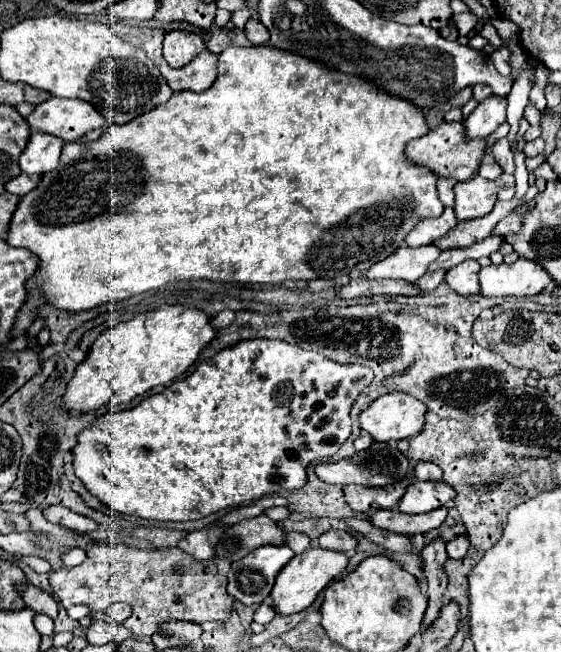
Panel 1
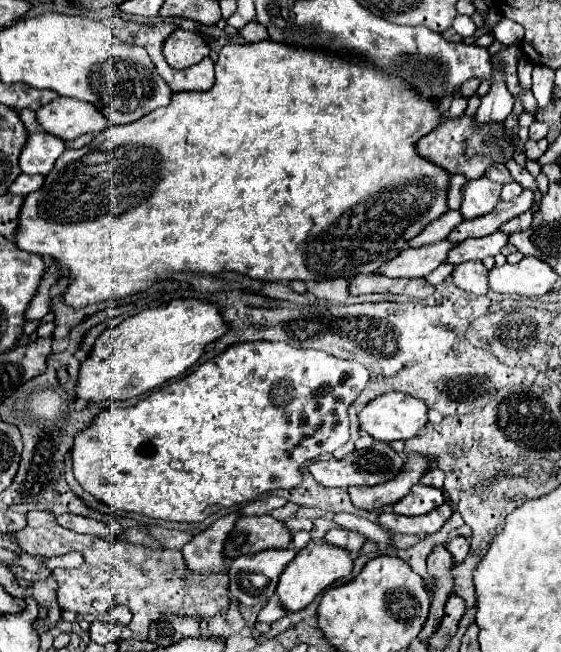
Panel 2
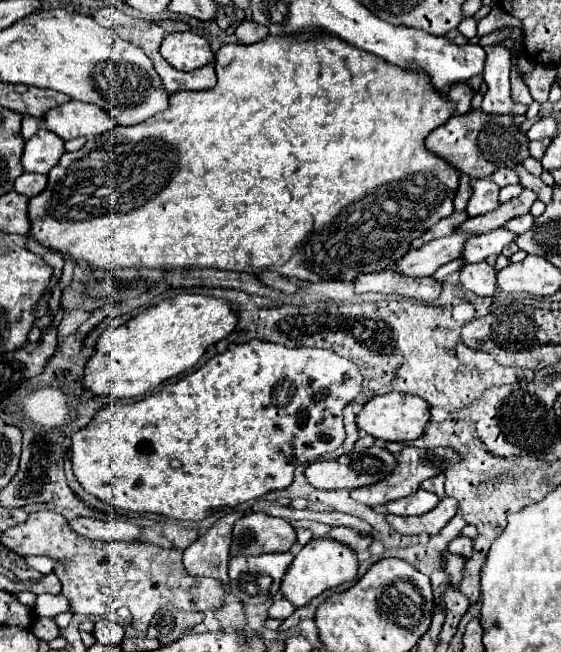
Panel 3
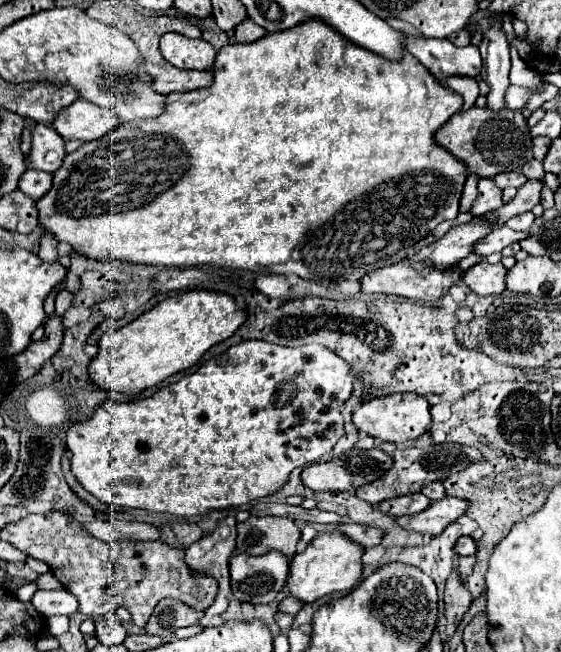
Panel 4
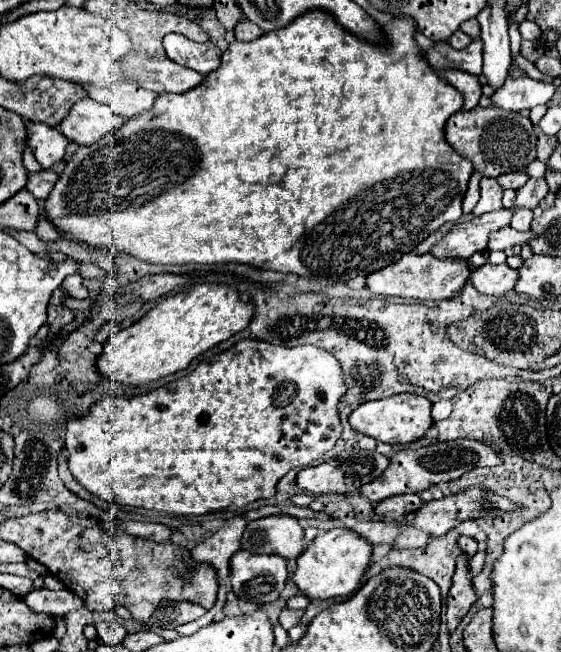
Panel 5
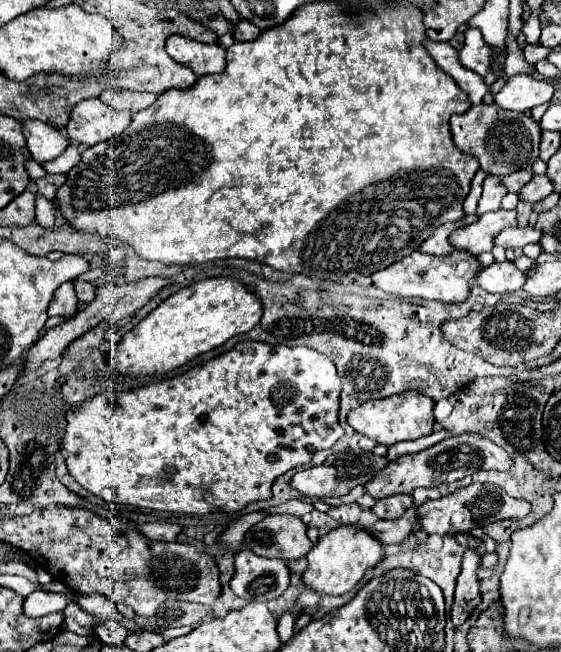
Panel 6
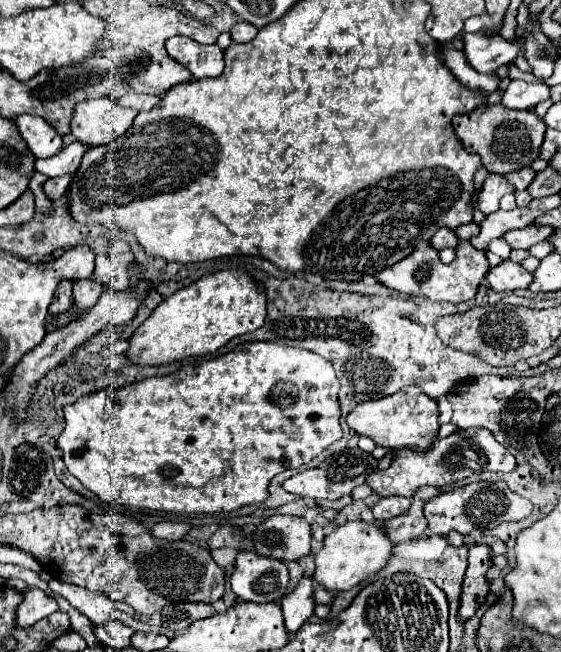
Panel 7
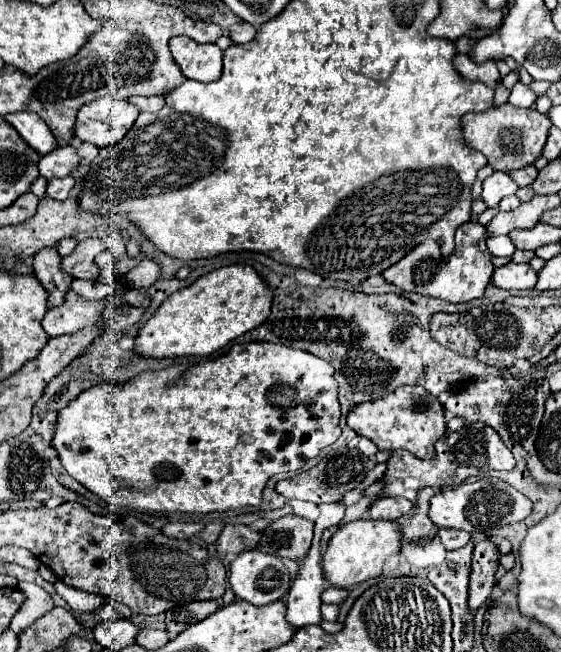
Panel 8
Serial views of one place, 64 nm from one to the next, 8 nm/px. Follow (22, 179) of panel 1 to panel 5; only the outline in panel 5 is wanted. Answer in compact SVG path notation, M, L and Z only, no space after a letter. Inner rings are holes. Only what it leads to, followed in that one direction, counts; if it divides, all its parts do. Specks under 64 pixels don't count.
M40 170L40 172L28 172L26 180L26 190L36 198L36 200L46 200L50 190L54 188L58 180L58 174L54 170Z

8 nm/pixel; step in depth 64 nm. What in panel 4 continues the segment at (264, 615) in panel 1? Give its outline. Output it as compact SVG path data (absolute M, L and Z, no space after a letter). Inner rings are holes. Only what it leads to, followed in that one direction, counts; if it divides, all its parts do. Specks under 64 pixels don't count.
M286 596L284 600L278 602L278 612L284 612L284 614L296 614L300 608L302 604L296 598L292 600L292 596Z

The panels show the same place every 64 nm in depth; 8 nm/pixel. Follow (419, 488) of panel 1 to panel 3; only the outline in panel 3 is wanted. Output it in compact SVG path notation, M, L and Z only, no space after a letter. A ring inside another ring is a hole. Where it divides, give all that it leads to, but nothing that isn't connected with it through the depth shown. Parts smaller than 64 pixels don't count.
M418 488L416 492L412 492L412 494L406 496L406 498L388 502L384 508L386 508L390 514L398 514L398 516L420 516L420 514L430 512L438 502L440 502L440 498L438 498L436 494Z

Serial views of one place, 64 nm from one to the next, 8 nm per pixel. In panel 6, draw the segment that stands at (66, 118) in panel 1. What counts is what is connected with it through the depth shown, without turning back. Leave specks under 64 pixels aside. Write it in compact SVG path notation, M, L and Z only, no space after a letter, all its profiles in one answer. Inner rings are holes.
M88 98L76 104L66 124L66 136L74 144L92 146L112 136L120 136L130 124L132 114L126 110L114 110L102 100Z

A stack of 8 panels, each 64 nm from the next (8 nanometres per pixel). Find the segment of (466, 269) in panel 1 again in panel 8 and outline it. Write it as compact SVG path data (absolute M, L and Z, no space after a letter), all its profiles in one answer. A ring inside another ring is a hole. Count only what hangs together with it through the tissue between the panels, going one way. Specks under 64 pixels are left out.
M508 262L506 266L500 266L500 268L494 270L490 282L492 282L496 288L504 288L504 290L534 288L536 272L534 272L528 264Z

